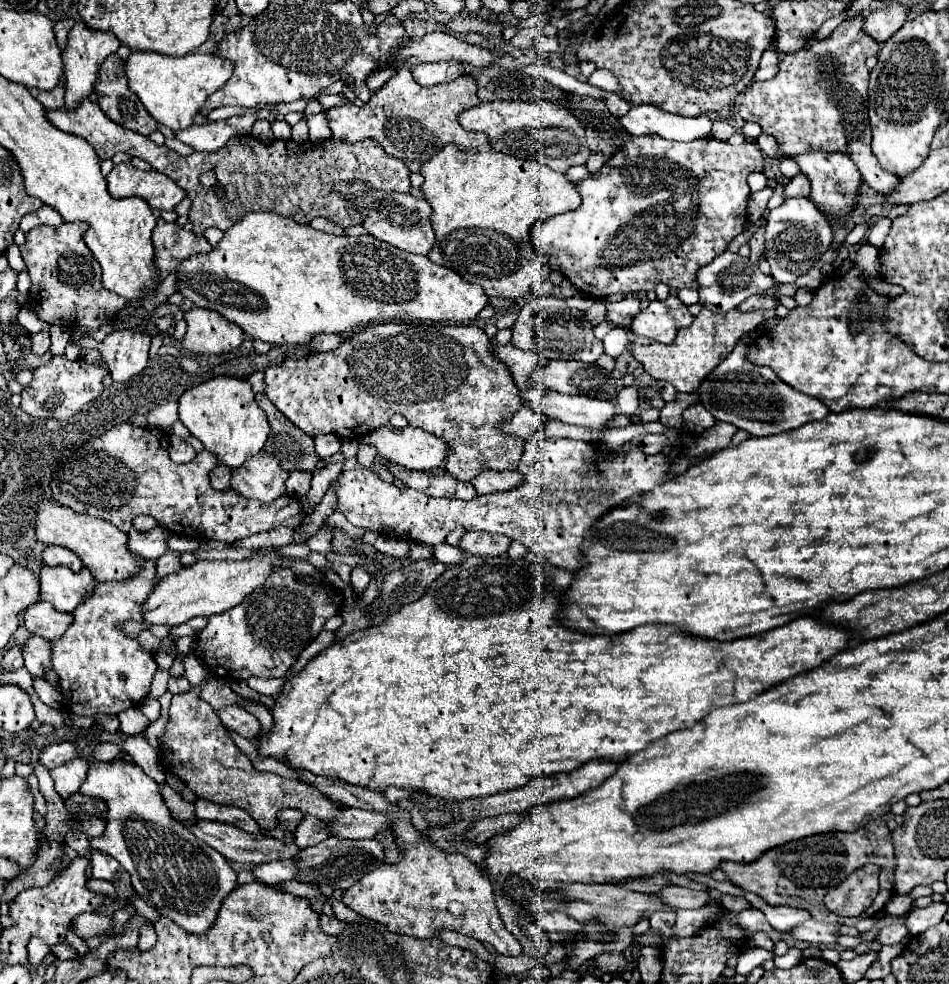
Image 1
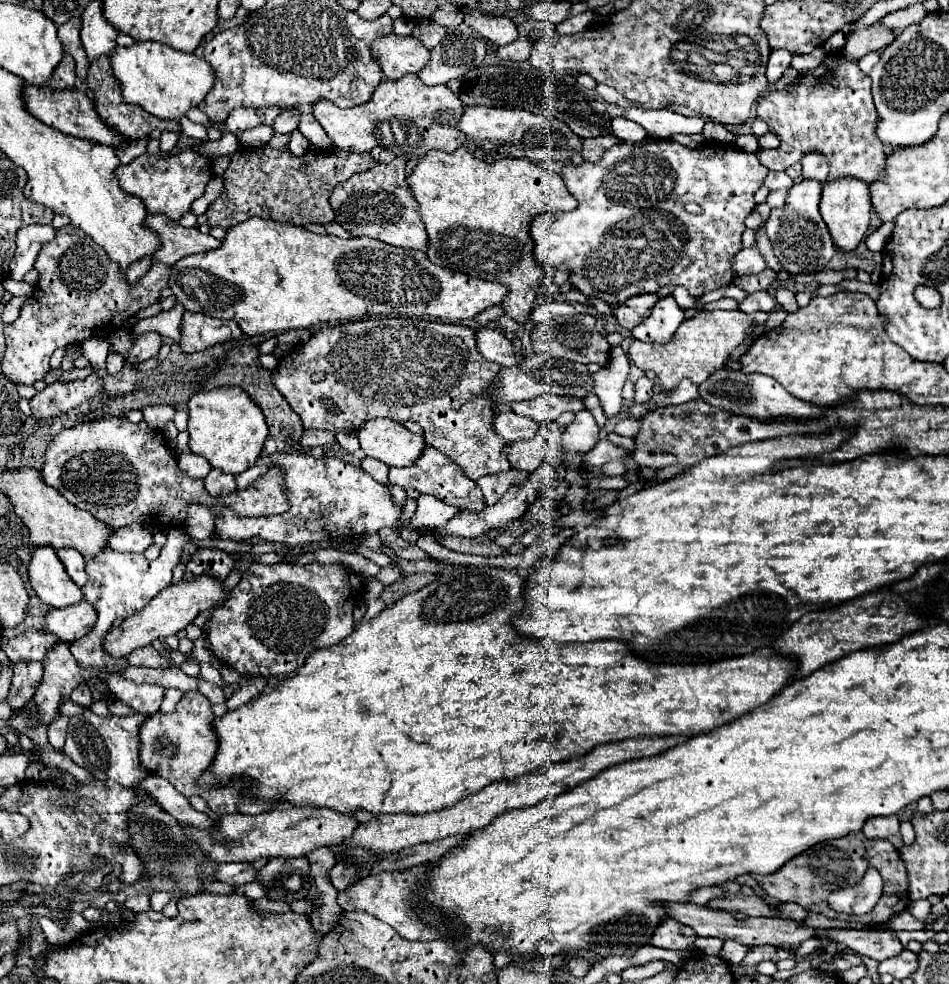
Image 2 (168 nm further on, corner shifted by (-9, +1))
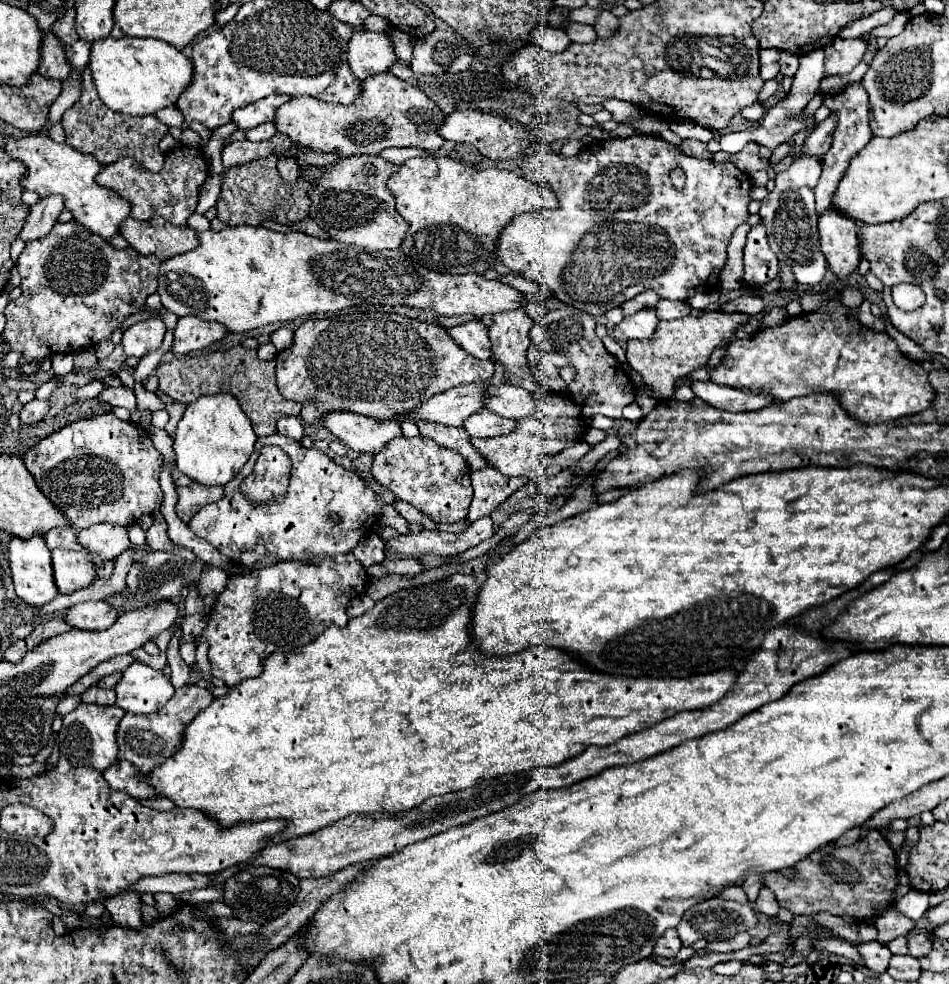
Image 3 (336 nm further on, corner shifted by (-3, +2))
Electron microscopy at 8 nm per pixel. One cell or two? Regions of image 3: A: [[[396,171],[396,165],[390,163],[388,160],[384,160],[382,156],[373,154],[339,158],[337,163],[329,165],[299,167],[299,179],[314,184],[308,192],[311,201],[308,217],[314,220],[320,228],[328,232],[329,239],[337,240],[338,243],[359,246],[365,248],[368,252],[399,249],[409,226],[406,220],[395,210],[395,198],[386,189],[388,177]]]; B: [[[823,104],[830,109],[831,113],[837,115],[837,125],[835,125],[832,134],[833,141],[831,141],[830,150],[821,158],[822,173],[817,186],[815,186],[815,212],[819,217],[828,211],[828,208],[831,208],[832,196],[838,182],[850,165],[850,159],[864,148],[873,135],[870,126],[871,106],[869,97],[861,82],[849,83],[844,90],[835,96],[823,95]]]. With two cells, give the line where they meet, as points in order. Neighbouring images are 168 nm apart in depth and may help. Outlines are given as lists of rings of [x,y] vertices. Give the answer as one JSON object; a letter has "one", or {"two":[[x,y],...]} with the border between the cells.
{"A":"one","B":"one"}

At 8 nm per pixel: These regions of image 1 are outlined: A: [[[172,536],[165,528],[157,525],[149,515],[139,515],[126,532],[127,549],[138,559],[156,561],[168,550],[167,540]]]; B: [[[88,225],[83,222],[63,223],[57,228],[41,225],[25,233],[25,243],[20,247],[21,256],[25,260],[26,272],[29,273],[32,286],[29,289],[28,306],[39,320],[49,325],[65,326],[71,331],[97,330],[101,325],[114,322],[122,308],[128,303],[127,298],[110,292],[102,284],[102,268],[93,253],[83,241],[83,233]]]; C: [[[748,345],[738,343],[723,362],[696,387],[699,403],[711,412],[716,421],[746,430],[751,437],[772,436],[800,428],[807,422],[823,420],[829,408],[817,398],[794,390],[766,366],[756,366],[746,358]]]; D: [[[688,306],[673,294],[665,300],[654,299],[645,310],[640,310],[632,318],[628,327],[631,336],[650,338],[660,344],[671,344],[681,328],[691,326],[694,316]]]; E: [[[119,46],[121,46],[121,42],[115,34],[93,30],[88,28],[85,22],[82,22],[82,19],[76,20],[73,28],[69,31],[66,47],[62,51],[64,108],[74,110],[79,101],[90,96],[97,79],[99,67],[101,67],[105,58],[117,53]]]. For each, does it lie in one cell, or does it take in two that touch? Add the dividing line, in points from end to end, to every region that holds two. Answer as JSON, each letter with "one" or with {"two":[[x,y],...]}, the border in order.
{"A":{"two":[[157,525],[146,531],[140,531],[134,526],[132,527]]},"B":"one","C":"one","D":"one","E":"one"}

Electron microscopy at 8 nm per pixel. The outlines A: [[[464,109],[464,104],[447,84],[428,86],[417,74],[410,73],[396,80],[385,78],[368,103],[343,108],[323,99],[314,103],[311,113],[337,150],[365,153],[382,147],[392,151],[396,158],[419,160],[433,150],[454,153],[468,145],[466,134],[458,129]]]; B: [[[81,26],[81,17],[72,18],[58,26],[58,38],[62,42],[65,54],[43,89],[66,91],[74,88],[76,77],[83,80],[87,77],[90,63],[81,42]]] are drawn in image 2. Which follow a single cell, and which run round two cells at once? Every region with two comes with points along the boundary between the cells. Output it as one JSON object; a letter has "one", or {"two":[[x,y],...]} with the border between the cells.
{"A":"one","B":{"two":[[65,54],[67,53],[73,59],[75,63],[74,71],[77,76]]}}

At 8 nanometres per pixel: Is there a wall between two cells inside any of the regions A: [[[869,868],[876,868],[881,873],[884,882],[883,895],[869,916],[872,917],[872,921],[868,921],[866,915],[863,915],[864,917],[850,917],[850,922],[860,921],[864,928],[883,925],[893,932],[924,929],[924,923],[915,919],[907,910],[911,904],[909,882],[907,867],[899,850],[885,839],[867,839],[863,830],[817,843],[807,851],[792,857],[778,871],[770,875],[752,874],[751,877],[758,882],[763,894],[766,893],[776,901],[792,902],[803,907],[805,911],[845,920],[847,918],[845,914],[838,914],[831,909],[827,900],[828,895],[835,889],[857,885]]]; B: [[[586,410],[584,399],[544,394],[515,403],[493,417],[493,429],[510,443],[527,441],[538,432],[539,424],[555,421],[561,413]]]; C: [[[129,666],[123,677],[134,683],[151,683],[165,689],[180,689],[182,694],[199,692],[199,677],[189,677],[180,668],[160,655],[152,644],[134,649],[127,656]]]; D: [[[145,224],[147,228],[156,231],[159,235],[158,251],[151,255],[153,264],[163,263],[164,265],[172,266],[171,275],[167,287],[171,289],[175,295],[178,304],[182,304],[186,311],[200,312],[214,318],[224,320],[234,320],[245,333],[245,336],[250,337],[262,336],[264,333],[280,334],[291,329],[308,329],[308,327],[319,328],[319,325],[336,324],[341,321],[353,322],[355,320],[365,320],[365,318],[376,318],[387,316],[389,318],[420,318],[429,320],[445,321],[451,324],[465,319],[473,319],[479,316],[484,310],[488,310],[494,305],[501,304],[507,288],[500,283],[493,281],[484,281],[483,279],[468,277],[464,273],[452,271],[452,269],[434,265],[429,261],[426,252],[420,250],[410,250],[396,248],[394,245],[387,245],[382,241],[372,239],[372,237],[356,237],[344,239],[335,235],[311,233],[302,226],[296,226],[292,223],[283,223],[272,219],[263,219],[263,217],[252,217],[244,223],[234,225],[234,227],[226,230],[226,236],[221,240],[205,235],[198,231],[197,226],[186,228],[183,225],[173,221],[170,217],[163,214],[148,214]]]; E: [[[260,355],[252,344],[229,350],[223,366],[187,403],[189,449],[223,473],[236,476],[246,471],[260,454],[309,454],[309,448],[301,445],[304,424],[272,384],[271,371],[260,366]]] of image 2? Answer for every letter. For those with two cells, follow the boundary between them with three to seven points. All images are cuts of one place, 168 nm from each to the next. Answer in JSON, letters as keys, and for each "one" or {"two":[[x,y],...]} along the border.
{"A":{"two":[[906,910],[897,912],[881,924]]},"B":{"two":[[507,408],[526,417],[529,416],[539,423]]},"C":{"two":[[173,665],[167,667],[129,666]]},"D":{"two":[[221,240],[216,248],[187,254],[172,266]]},"E":{"two":[[200,389],[227,387],[235,384],[253,400],[263,413],[268,430],[261,453]]}}

